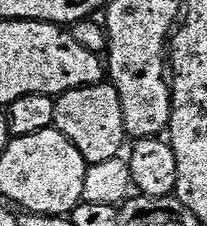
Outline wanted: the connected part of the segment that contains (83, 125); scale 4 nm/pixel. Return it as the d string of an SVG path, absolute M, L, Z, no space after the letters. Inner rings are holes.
M112 84L80 86L60 95L55 101L53 126L60 134L67 136L75 148L79 148L83 160L90 166L118 157L127 146L123 104L119 100L119 92Z

